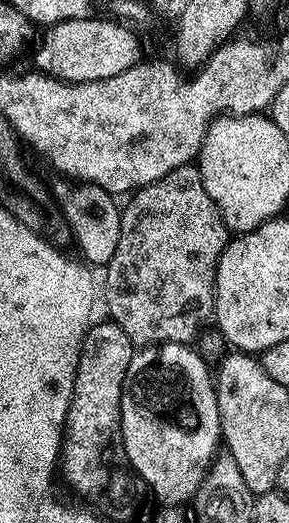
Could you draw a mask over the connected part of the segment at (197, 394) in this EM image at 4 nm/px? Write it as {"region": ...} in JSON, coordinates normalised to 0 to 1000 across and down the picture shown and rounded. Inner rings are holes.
{"region":[[[561,656],[474,669],[450,690],[450,706],[436,706],[436,728],[422,744],[422,774],[415,776],[415,811],[422,813],[422,836],[429,837],[429,857],[443,885],[471,902],[481,922],[498,924],[526,937],[526,946],[554,962],[571,962],[581,969],[623,969],[637,960],[661,956],[678,941],[706,929],[706,910],[720,904],[720,895],[734,891],[737,878],[747,876],[768,855],[768,830],[761,826],[761,792],[754,790],[754,767],[747,765],[747,736],[737,730],[740,717],[706,696],[706,686],[678,671],[661,671],[661,662],[633,656]]]}

